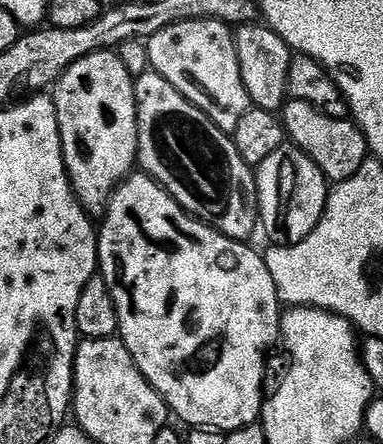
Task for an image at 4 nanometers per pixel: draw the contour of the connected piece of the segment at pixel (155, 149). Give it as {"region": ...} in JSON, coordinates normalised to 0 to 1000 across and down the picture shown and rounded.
{"region":[[[386,160],[350,182],[350,209],[360,232],[360,358],[368,385],[394,396],[431,432],[449,437],[460,455],[512,495],[546,505],[595,536],[650,543],[653,529],[679,514],[674,475],[674,408],[655,372],[627,356],[603,300],[574,293],[533,248],[522,248],[460,194],[439,185],[415,162]]]}

